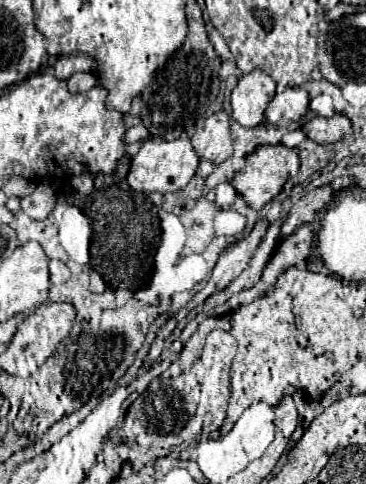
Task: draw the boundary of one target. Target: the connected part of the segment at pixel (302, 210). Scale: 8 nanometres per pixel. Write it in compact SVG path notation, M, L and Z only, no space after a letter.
M329 184L319 186L315 190L311 190L309 194L305 194L301 200L297 200L291 208L291 212L285 218L285 224L281 228L281 236L289 236L293 234L301 224L307 224L315 218L315 214L327 206L333 200L333 188Z

